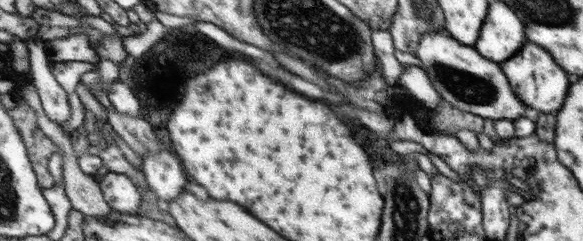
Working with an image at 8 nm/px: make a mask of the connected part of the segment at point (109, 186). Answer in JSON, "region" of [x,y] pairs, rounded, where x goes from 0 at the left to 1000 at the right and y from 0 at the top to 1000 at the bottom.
{"region":[[[187,714],[177,730],[172,772],[192,867],[211,888],[238,892],[238,863],[247,834],[245,805],[218,722]]]}

